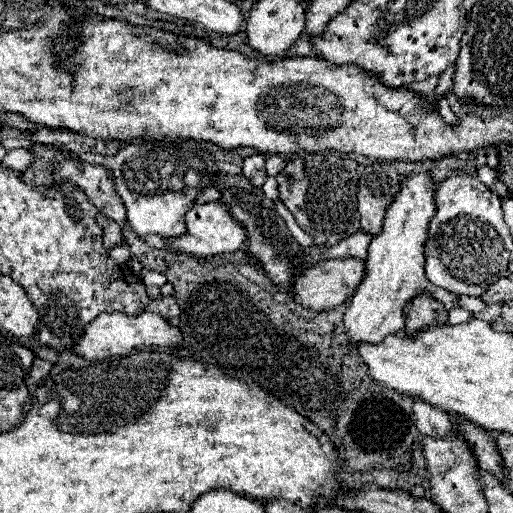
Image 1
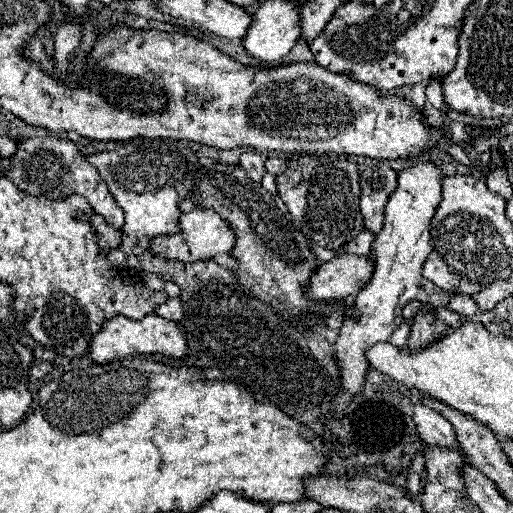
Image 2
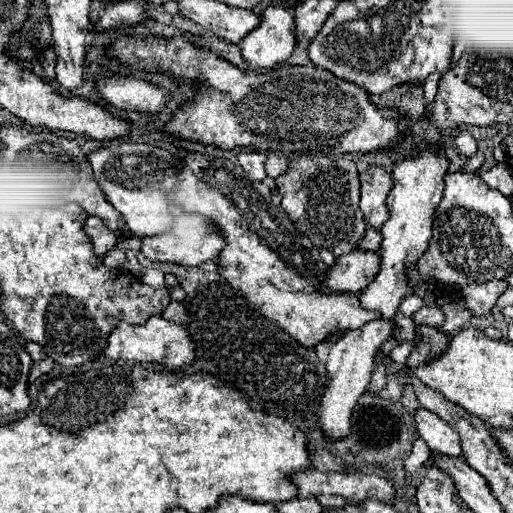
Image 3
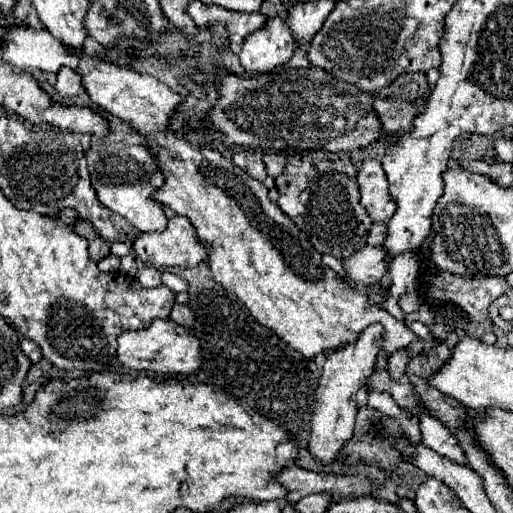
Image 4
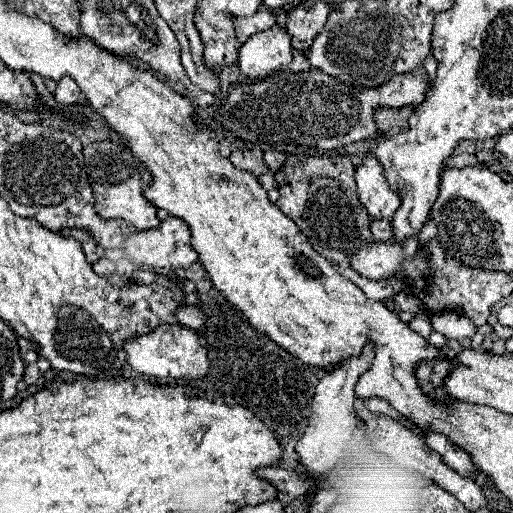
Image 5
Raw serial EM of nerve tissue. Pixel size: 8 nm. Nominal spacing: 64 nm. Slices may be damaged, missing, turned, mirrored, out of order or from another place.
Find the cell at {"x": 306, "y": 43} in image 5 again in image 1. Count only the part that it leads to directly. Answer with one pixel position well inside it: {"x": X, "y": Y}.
{"x": 320, "y": 11}

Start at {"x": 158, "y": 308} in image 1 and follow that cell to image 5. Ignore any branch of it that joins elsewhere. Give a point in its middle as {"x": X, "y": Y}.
{"x": 193, "y": 318}

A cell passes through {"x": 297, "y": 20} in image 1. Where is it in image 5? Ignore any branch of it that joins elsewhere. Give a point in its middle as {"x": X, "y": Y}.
{"x": 264, "y": 53}

